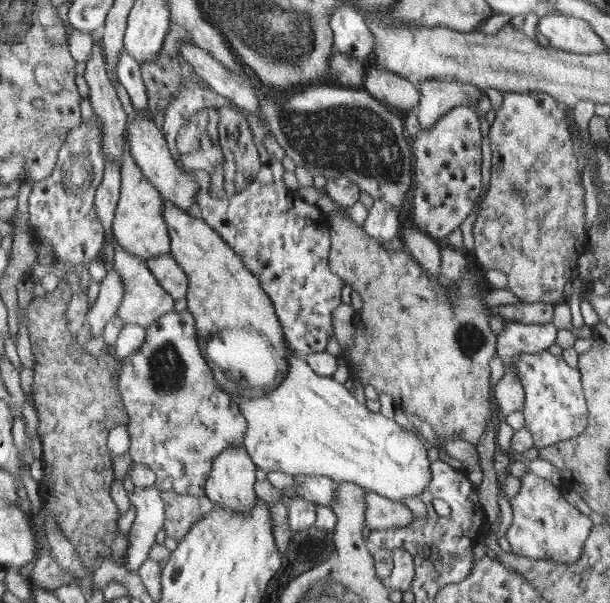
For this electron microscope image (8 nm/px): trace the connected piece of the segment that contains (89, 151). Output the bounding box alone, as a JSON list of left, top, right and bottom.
[28,114,108,265]

